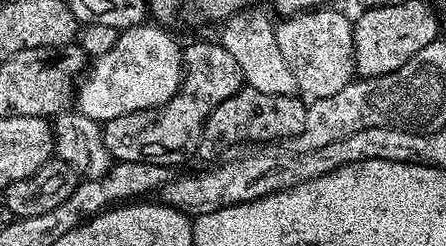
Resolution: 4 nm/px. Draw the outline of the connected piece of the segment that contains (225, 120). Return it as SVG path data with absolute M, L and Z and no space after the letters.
M244 87L241 91L237 91L237 95L229 95L229 99L225 99L225 103L219 104L218 107L213 107L213 111L209 115L209 119L205 119L205 127L201 131L201 139L199 140L199 152L197 154L198 160L203 160L203 163L215 163L220 160L218 158L222 153L230 151L234 145L243 145L246 141L287 141L290 142L292 139L299 137L301 131L305 131L305 115L307 114L307 105L305 104L302 96L296 95L290 97L289 95L265 95L265 91L257 91L250 87Z

